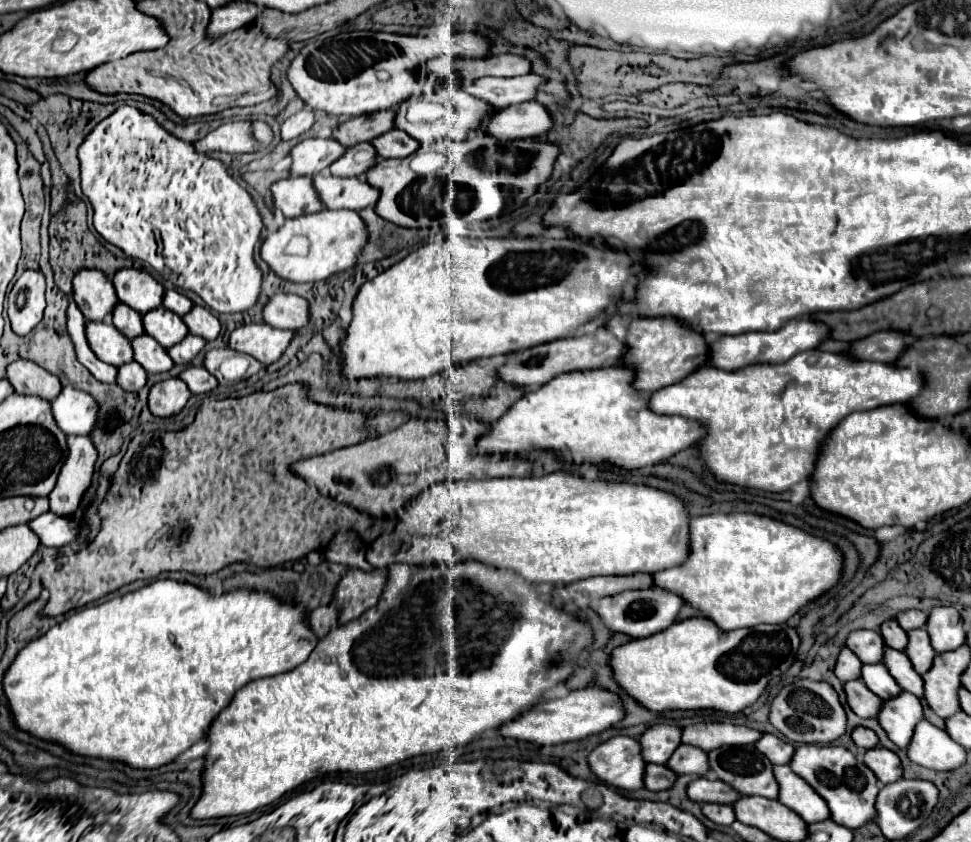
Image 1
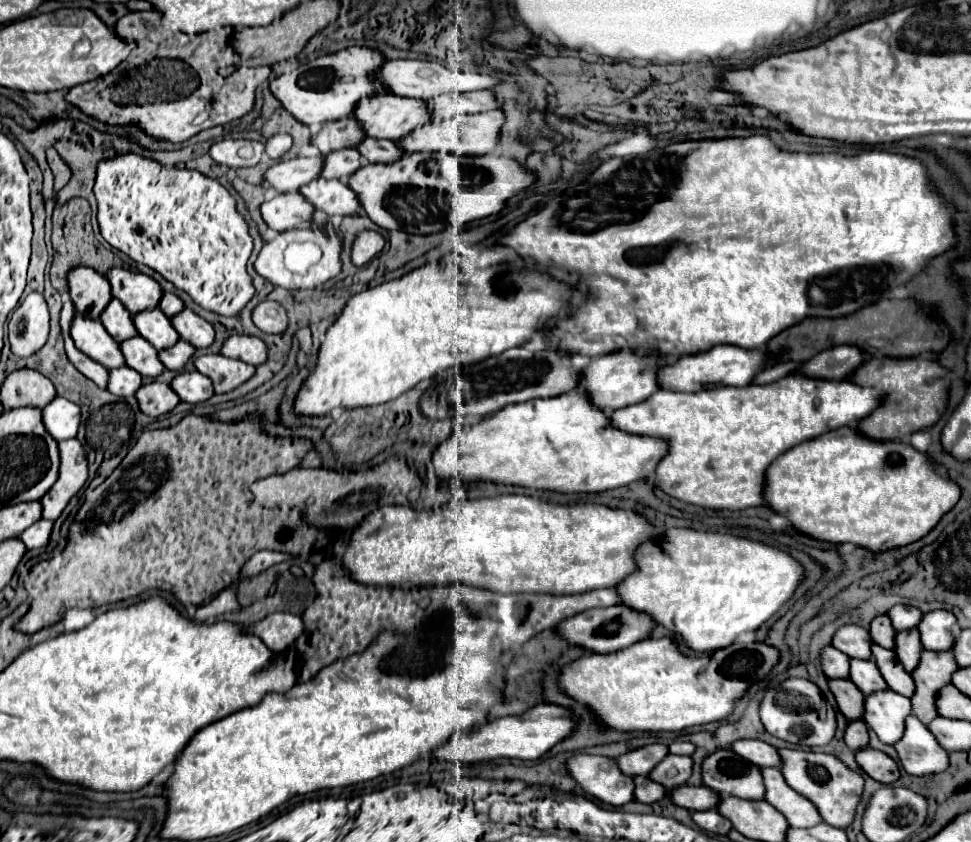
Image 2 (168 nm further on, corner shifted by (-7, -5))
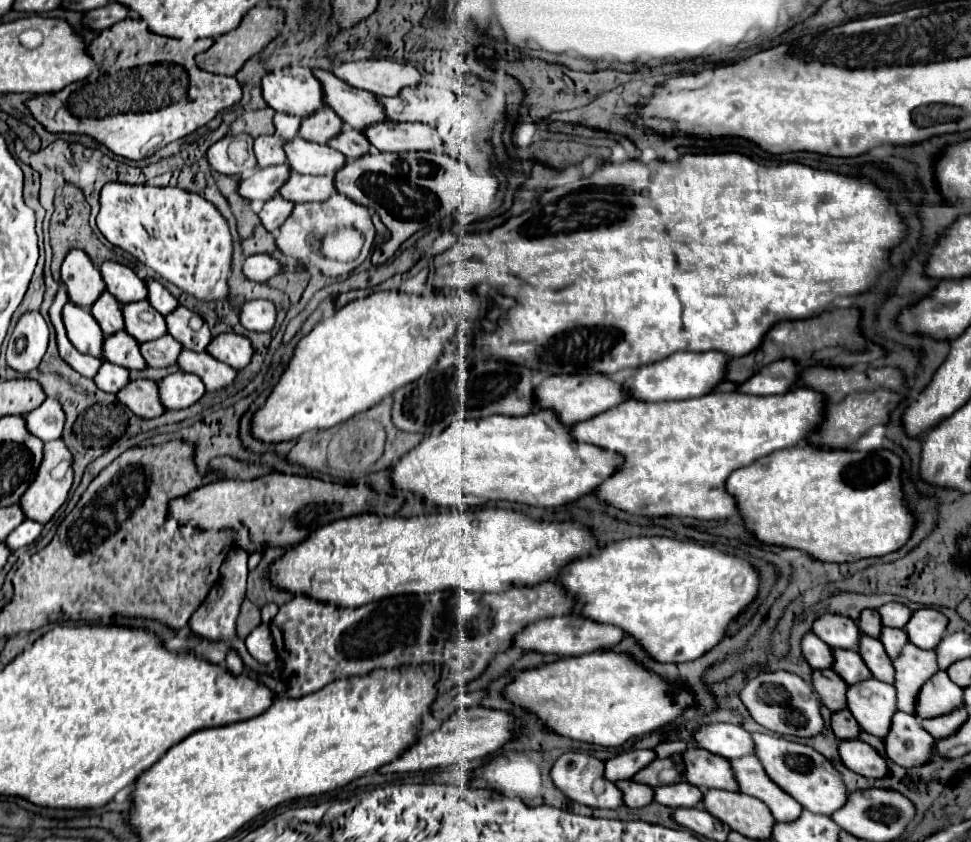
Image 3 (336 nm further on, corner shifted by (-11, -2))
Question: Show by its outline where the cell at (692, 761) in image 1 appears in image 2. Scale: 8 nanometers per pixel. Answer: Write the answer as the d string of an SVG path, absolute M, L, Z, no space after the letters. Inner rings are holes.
M668 755L666 759L662 759L652 773L648 775L652 781L664 785L666 791L684 785L690 775L692 775L692 759L690 757L682 757L682 755Z

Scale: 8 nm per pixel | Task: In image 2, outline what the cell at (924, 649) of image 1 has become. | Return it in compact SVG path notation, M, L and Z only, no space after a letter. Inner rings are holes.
M910 629L910 631L900 631L896 633L894 637L894 653L898 657L898 661L902 663L902 667L912 673L912 669L916 669L916 663L918 663L918 657L920 657L920 651L922 651L922 643L920 643L920 635Z

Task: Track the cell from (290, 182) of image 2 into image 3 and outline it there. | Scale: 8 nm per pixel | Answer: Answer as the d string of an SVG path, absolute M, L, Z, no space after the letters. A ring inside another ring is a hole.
M288 164L262 168L262 170L254 172L252 176L240 180L238 192L246 200L264 200L266 202L278 194L280 184L284 184L284 180L288 180L290 172L292 172L292 168L288 168Z

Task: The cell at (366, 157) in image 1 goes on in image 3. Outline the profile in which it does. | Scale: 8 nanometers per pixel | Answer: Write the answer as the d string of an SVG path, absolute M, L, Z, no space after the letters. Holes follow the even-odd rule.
M294 138L286 146L286 156L290 160L290 168L298 174L330 174L334 176L344 164L346 158L342 152L336 152L328 144L308 142L304 138Z

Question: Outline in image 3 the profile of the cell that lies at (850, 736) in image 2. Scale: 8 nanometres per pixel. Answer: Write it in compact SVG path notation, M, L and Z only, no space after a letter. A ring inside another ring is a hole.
M840 710L832 714L832 722L830 722L834 734L840 740L850 740L850 738L858 738L860 734L860 726L856 724L856 718L848 712L848 710Z

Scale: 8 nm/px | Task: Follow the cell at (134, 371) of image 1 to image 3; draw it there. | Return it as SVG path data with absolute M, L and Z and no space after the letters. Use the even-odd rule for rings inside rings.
M104 362L102 368L98 370L96 378L94 378L96 386L104 392L120 392L120 388L124 388L124 384L130 382L130 372L124 366L116 366L110 362Z

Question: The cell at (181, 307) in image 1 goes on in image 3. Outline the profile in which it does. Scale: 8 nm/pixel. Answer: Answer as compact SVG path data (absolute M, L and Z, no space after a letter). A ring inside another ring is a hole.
M146 278L146 284L148 284L148 302L160 312L160 314L170 314L176 306L178 306L178 300L156 280L152 278Z

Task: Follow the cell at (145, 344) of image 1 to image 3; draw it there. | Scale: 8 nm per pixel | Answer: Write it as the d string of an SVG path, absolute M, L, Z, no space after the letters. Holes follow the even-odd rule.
M118 332L104 340L104 360L128 370L148 368L148 364L144 364L144 356L140 356L140 342L132 340L128 332Z

